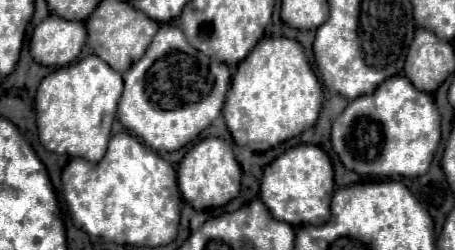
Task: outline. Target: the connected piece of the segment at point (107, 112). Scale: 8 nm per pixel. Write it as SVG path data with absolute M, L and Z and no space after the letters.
M95 54L85 56L75 64L57 68L53 74L43 78L37 88L37 128L41 144L49 152L99 162L107 152L111 124L115 120L121 92L121 74Z

